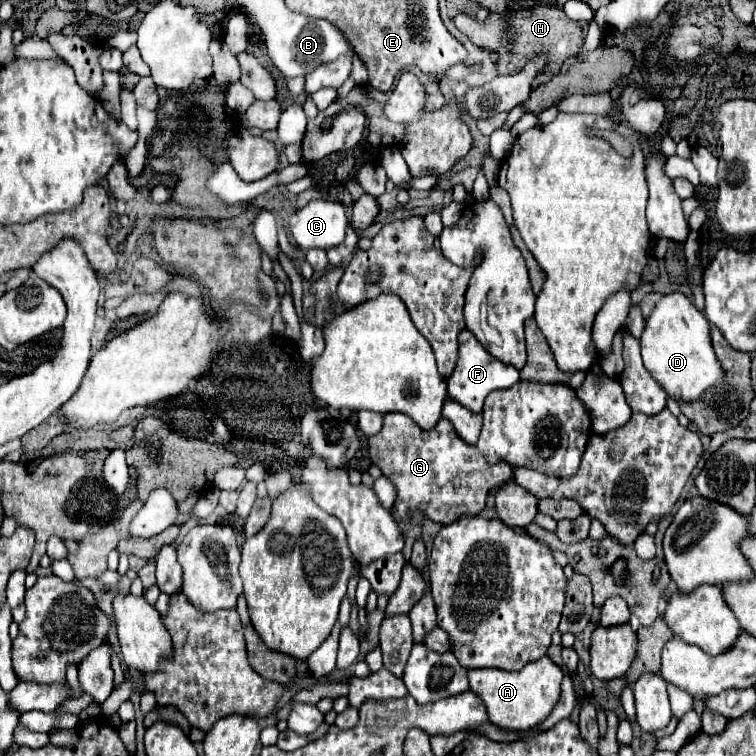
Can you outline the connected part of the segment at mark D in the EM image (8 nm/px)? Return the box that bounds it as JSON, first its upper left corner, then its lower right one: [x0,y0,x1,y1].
[639,291,723,401]

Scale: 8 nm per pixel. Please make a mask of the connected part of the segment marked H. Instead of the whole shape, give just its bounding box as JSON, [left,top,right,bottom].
[453,5,587,85]

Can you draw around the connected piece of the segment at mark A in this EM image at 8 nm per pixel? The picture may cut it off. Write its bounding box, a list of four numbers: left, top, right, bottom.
[469,655,563,731]

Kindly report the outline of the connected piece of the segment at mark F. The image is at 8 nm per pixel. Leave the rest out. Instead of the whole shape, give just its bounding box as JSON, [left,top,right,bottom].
[447,329,519,413]

